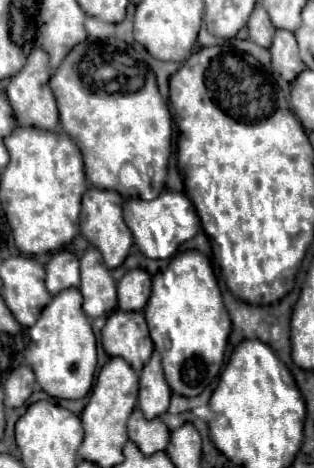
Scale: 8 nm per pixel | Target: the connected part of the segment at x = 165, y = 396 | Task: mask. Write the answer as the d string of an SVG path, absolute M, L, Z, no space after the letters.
M155 350L139 376L139 408L143 410L145 418L157 418L167 412L169 398L171 398L171 388L165 382L161 356Z

